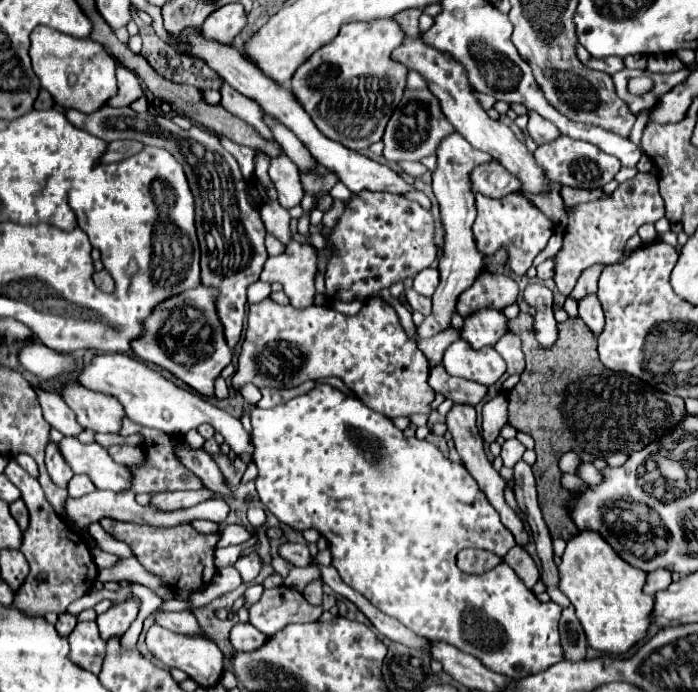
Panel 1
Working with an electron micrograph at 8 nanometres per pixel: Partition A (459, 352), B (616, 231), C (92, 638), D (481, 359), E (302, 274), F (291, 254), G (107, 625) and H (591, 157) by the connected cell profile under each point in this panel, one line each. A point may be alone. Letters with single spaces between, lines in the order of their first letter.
A D
B
C
E F
G
H

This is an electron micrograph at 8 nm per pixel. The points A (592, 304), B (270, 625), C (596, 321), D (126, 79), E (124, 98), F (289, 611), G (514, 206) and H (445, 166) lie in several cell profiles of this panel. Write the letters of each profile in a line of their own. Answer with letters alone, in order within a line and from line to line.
A C
B F
D E
G
H

